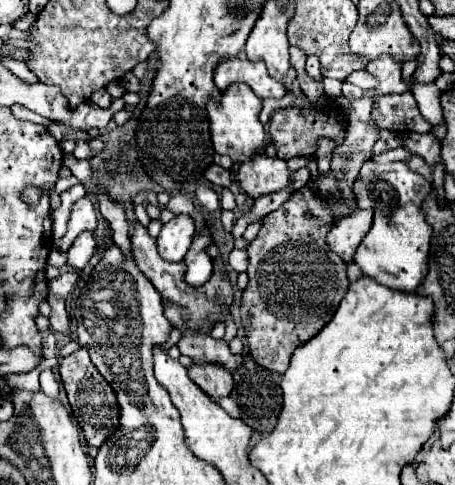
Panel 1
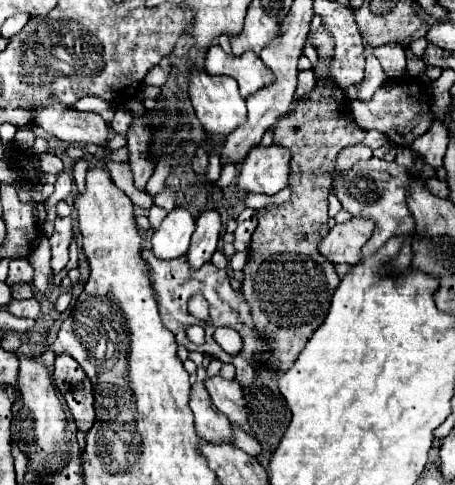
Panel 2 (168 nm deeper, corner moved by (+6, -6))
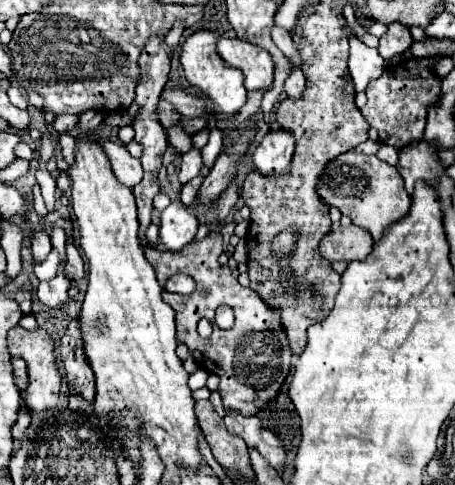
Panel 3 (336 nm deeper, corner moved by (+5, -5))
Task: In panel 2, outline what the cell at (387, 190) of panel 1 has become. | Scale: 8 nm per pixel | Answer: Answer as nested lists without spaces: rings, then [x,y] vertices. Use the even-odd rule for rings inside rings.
[[[377,158],[357,162],[353,168],[341,172],[339,180],[333,184],[333,194],[339,198],[343,210],[347,210],[359,218],[371,218],[375,222],[375,232],[363,246],[363,258],[377,252],[389,238],[405,236],[405,254],[401,254],[397,258],[395,266],[391,266],[395,270],[409,268],[411,258],[413,258],[411,256],[413,254],[411,252],[411,234],[415,232],[415,222],[413,222],[413,214],[409,212],[407,202],[405,202],[407,188],[409,188],[407,170],[395,162],[381,162]]]

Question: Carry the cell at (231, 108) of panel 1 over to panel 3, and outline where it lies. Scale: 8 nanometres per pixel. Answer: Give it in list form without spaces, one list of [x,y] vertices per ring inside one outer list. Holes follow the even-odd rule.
[[[204,29],[196,31],[194,35],[190,35],[184,41],[180,61],[182,61],[182,67],[184,67],[184,73],[186,73],[188,83],[194,85],[204,97],[208,97],[214,103],[214,113],[218,117],[230,119],[246,103],[246,87],[244,87],[242,71],[224,65],[224,61],[216,53],[216,39],[218,39],[218,35],[212,33],[212,31],[204,31]]]

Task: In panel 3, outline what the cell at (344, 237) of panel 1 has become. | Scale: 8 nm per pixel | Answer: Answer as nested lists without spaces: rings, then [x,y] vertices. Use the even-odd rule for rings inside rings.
[[[350,225],[332,229],[326,237],[322,237],[320,253],[326,261],[354,261],[366,259],[372,251],[372,245],[374,241],[366,229]]]

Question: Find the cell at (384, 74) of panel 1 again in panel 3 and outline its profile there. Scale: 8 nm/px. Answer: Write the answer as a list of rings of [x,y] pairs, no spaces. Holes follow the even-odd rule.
[[[392,23],[388,27],[388,33],[380,39],[378,53],[386,61],[386,65],[390,65],[392,59],[396,55],[402,55],[410,45],[412,45],[412,37],[410,37],[408,27],[404,27],[400,23]]]

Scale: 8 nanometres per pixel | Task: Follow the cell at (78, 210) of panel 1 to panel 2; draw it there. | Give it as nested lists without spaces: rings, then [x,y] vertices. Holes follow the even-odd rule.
[[[55,218],[55,230],[49,238],[51,242],[51,270],[53,274],[61,272],[69,260],[69,244],[73,240],[73,220],[71,218]]]

